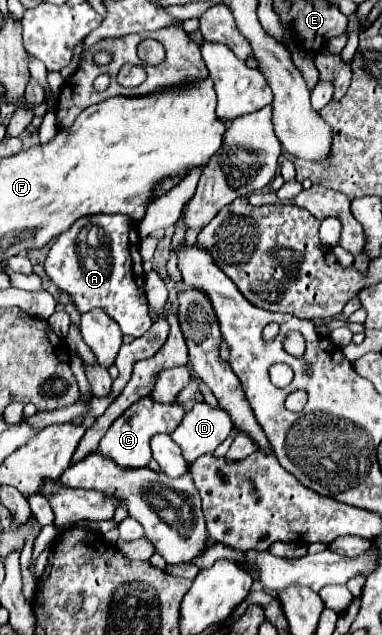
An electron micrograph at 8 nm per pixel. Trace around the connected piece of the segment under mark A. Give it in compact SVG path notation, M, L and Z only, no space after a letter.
M124 214L86 216L74 222L74 226L52 244L44 270L58 288L72 296L80 314L92 308L104 308L118 322L122 334L138 338L152 324L146 306L144 270L138 244L138 228L132 222L130 238L130 218Z

